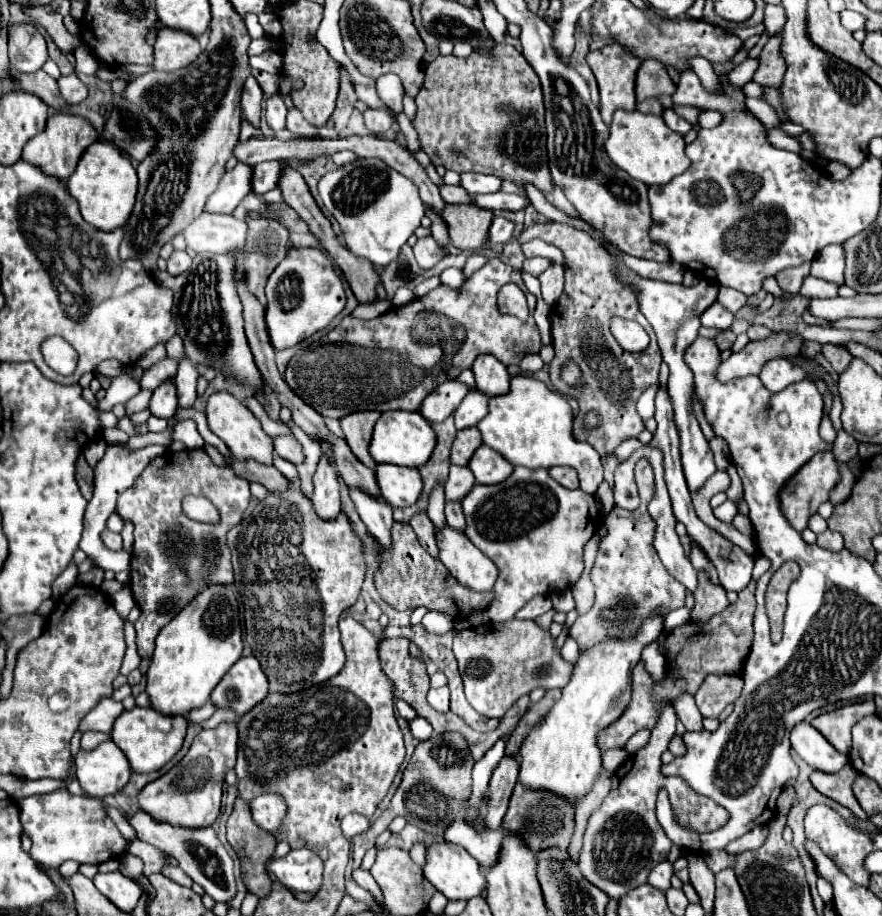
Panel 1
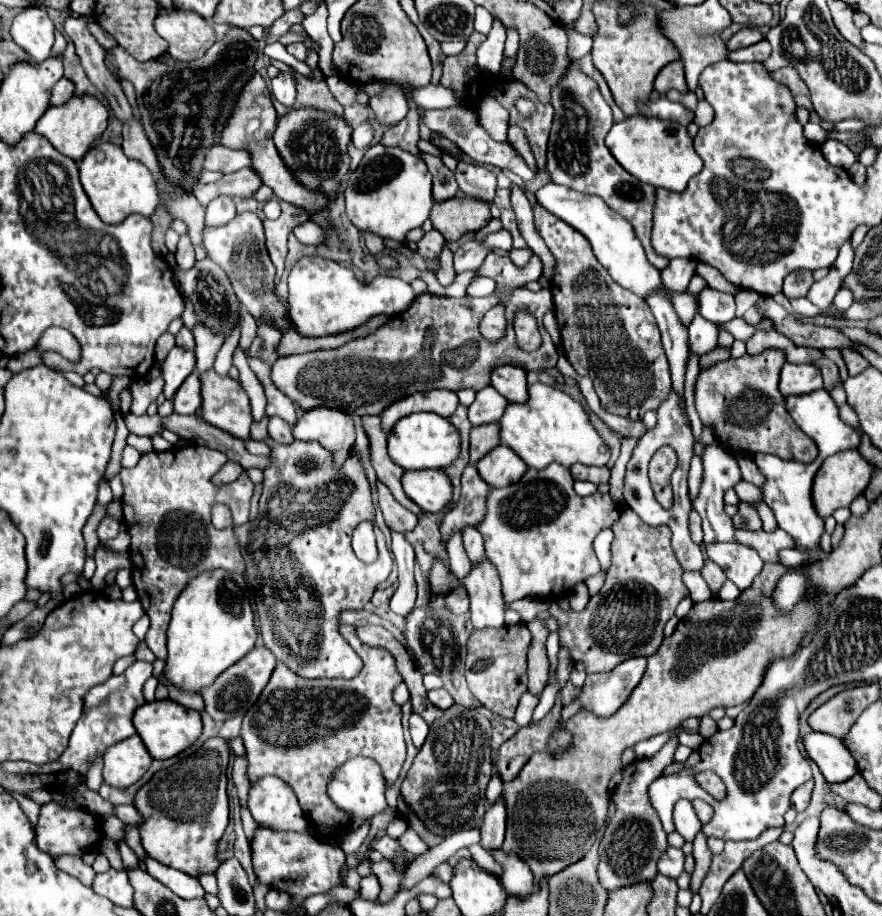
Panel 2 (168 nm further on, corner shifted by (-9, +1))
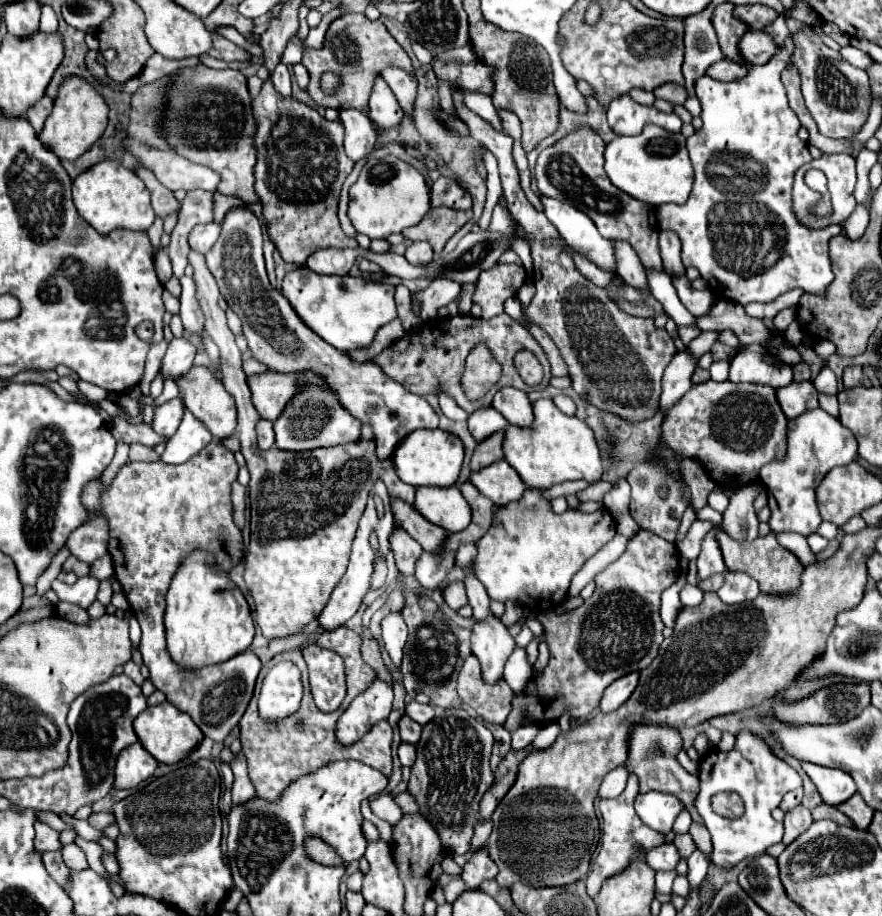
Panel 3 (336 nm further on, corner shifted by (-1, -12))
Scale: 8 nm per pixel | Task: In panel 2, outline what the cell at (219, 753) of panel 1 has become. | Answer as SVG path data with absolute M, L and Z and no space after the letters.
M210 738L194 756L170 768L168 774L166 770L156 772L150 782L136 792L134 806L144 818L138 830L146 856L194 878L216 872L222 864L218 860L218 840L228 826L228 758L228 742L224 738Z

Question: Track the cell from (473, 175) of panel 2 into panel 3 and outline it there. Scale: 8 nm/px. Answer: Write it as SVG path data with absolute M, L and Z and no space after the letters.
M440 177L432 185L432 207L440 205L450 209L472 209L472 197L456 179Z

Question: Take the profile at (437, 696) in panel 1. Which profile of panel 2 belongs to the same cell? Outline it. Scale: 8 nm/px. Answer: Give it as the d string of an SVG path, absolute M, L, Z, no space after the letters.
M440 688L440 690L430 690L430 692L428 692L428 700L430 700L434 706L438 706L440 710L446 710L446 708L450 708L450 704L454 704L452 696L450 696L444 688Z

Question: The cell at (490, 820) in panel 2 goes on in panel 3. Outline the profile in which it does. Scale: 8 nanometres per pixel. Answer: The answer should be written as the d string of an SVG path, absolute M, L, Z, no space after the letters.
M480 847L470 855L468 863L464 865L462 879L468 889L476 889L484 879L494 879L496 873L498 873L498 867L486 853L486 847Z

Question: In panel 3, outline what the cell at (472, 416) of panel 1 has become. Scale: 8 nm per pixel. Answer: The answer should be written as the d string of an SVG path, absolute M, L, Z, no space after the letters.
M480 407L468 417L468 431L476 441L486 439L488 435L502 431L508 425L508 421L494 411L494 407Z

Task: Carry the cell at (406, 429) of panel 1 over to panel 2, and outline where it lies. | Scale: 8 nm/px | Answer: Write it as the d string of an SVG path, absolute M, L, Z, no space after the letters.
M410 414L402 418L388 436L388 454L404 470L442 470L448 468L460 454L460 432L450 424L448 418L438 414Z

